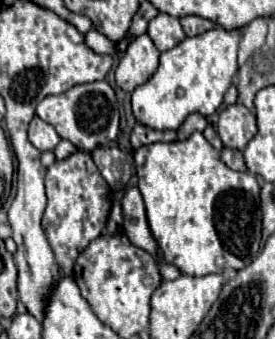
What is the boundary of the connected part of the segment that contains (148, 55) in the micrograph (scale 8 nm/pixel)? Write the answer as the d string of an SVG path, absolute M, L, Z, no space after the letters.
M146 33L134 37L116 67L116 83L124 91L134 91L156 71L158 57L160 51Z

